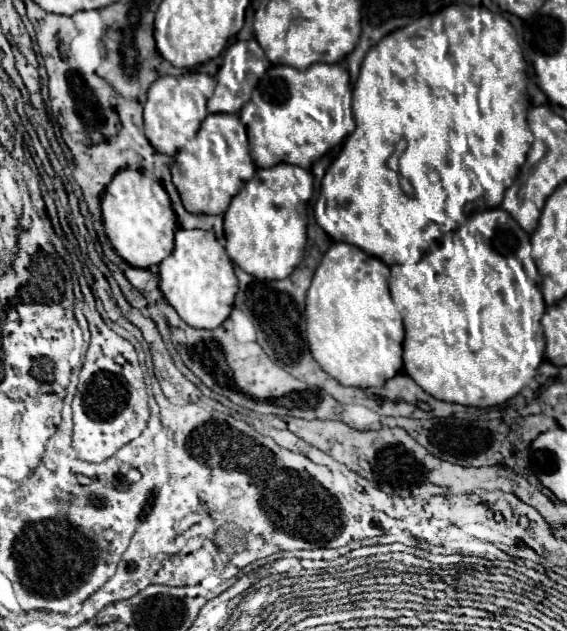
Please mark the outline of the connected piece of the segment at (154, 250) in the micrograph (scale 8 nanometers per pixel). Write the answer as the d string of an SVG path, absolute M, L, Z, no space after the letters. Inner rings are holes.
M124 168L114 176L110 188L106 186L102 196L102 222L110 244L130 266L156 266L174 248L174 232L178 228L178 220L170 198L160 181L152 180L138 170Z

